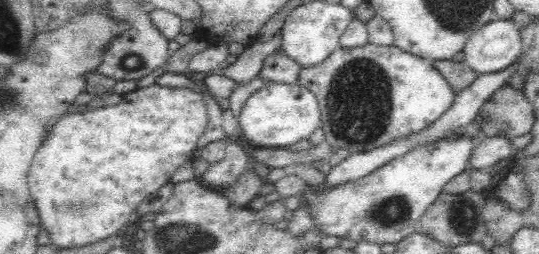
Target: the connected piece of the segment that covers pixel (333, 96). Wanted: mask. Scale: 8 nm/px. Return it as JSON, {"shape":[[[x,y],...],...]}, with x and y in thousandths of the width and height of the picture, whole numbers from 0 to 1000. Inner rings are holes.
{"shape":[[[683,165],[677,181],[664,181],[659,189],[623,189],[601,240],[596,240],[590,256],[577,256],[575,264],[562,264],[562,256],[555,256],[551,240],[534,224],[529,209],[518,217],[514,201],[506,197],[505,209],[488,236],[488,260],[484,260],[479,299],[490,307],[490,315],[501,315],[501,323],[506,327],[551,331],[570,343],[588,382],[594,425],[594,500],[603,524],[607,567],[622,591],[627,583],[640,583],[640,591],[659,602],[679,598],[712,575],[740,539],[777,520],[798,488],[803,488],[807,469],[814,465],[822,441],[837,417],[848,362],[833,339],[833,327],[816,295],[816,283],[801,256],[801,248],[800,236],[777,228],[763,209],[748,205],[748,197],[729,177],[699,181],[698,173]]]}

